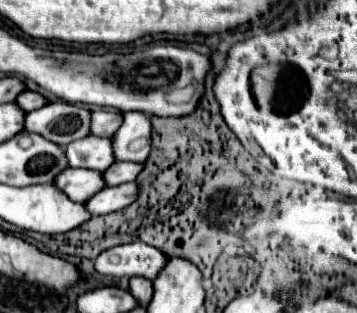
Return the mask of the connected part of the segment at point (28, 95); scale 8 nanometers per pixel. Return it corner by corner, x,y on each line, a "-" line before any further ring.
25,91
23,95
19,95
17,97
17,103
19,103
19,107
23,107
23,111
35,111
35,109
41,109
43,105
47,105
49,101
43,97
43,95
39,95
39,93
35,93
35,91

